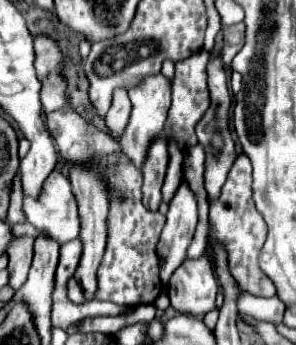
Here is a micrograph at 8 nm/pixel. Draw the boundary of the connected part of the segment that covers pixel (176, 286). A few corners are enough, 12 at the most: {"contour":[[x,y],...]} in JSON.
{"contour":[[184,261],[172,273],[168,297],[176,311],[204,317],[219,288],[208,261]]}

